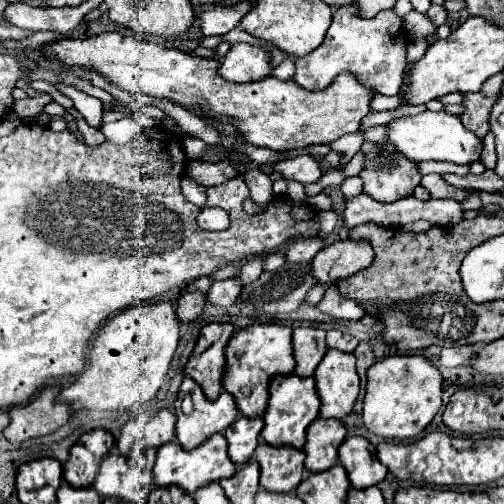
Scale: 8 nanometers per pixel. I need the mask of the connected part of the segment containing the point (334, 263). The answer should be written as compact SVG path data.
M336 241L330 247L322 249L312 261L312 275L318 283L340 281L364 267L368 267L374 259L372 245L368 241Z

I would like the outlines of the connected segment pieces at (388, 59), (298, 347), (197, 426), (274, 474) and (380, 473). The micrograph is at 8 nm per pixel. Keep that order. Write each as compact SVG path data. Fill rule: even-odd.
M356 3L338 7L332 15L332 25L318 49L306 57L296 59L294 81L310 91L326 89L342 71L354 73L362 85L382 95L396 95L402 85L402 73L406 67L406 41L402 37L402 17L392 11L380 11L372 19L358 15Z
M298 327L292 333L292 347L296 359L294 373L300 377L310 377L328 351L326 331L314 327Z
M184 377L176 399L176 417L178 417L176 439L186 451L190 451L202 441L206 441L210 435L230 427L236 415L238 415L238 409L230 393L222 391L216 401L208 401L202 389L190 377ZM184 395L188 395L194 405L190 415L184 415L180 409L180 401L184 399Z
M260 443L256 447L254 459L260 465L260 487L274 493L290 493L294 491L304 473L304 451L286 447L274 447L268 443Z
M346 437L338 447L338 459L356 489L378 485L388 473L388 469L378 461L374 445L370 445L364 437Z

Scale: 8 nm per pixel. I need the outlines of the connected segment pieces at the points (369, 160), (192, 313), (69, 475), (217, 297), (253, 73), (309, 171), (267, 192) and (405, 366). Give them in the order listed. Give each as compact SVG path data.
M384 141L378 147L380 153L368 151L364 155L364 169L360 171L364 193L382 203L410 197L422 179L418 165L408 161L402 153L396 153L390 141Z
M188 291L176 301L176 313L180 321L192 321L196 319L206 303L206 293L202 291Z
M92 429L84 433L70 449L70 457L64 463L64 479L72 487L92 487L100 461L112 447L112 433L104 429Z
M236 277L224 279L224 281L214 281L210 291L208 291L208 301L214 305L230 307L238 299L240 289L242 289L242 283Z
M248 43L232 45L228 55L222 59L220 67L220 75L236 83L260 81L270 73L272 73L270 53L260 45L248 45Z
M300 155L300 157L294 157L294 159L284 159L280 163L276 163L274 171L282 173L286 179L294 179L294 181L300 181L300 183L314 183L320 179L320 167L316 163L314 157L310 155Z
M250 167L246 169L246 185L250 189L250 197L254 203L258 205L266 205L268 201L272 201L272 181L266 173L262 173L258 167Z
M392 355L376 361L366 371L366 397L364 397L364 425L368 431L390 437L410 439L416 437L432 421L442 405L444 377L424 355Z

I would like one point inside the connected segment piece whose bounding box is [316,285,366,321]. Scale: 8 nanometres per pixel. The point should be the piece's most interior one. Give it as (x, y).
(332, 303)

